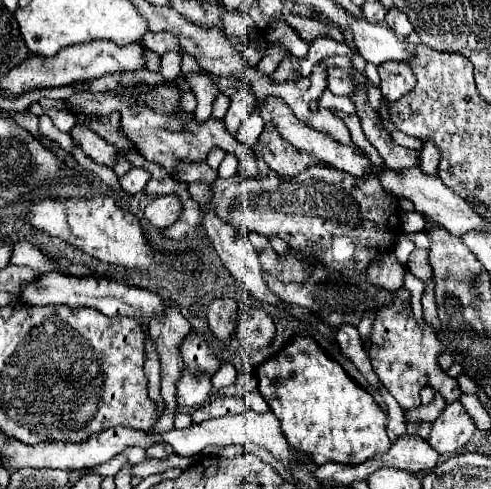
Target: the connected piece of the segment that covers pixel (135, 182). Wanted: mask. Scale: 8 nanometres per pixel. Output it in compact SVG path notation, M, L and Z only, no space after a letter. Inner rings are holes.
M133 168L129 174L125 174L123 178L119 178L119 184L121 188L127 192L127 194L137 194L141 190L145 190L145 184L150 179L150 174L143 168Z

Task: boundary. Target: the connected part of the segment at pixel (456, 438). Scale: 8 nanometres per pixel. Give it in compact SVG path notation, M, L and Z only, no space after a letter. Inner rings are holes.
M451 402L443 414L433 422L429 432L429 444L439 454L451 454L465 446L475 432L475 424L461 402Z

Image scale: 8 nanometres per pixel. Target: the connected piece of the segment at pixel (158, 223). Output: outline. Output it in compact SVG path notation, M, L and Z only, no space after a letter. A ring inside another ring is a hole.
M167 194L167 196L157 196L147 208L145 208L145 218L155 226L155 228L167 228L177 222L179 214L183 212L181 198L177 194Z

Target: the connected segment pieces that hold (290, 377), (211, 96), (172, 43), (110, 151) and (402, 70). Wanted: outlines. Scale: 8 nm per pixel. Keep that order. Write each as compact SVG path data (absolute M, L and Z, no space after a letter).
M293 336L279 354L257 366L257 380L259 394L281 420L289 446L313 454L313 462L361 464L389 450L385 412L313 338Z
M187 74L187 80L189 80L189 86L195 90L195 96L197 96L195 120L207 122L211 116L211 104L215 100L215 96L219 94L219 88L205 74Z
M149 32L149 34L143 34L141 44L147 46L149 50L157 52L159 56L163 56L165 52L171 52L171 50L181 50L179 48L179 40L171 32Z
M75 124L71 130L71 136L75 142L81 144L83 152L93 158L93 162L97 164L105 164L105 166L113 166L115 164L115 156L123 154L119 150L115 150L111 144L107 144L103 138L99 138L95 132L91 132L85 124Z
M385 62L385 64L377 66L377 70L379 70L379 78L381 78L383 98L387 98L389 102L403 98L407 92L411 92L415 88L417 80L415 80L411 68L407 68L405 64Z

